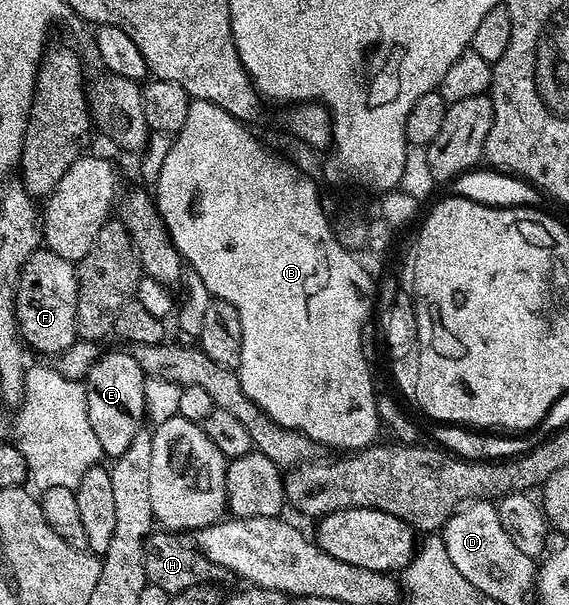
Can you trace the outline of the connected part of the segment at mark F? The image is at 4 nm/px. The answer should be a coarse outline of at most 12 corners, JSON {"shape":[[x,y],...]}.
{"shape":[[40,247],[16,291],[18,332],[57,355],[79,340],[75,262]]}

